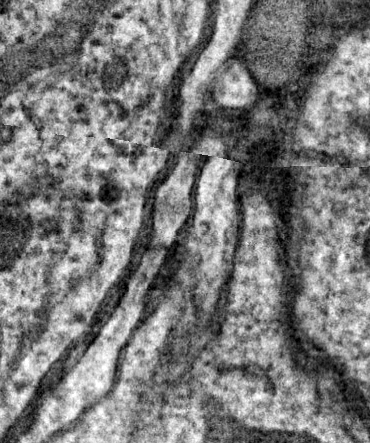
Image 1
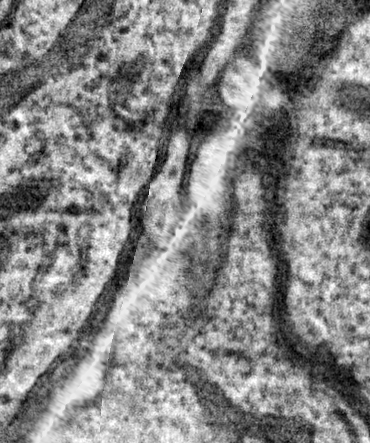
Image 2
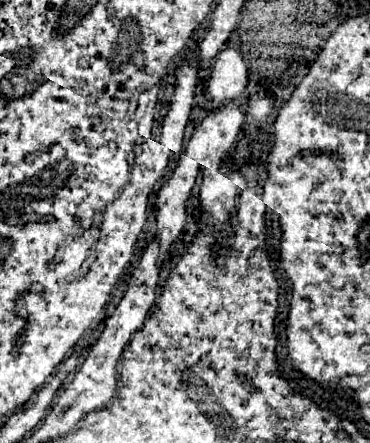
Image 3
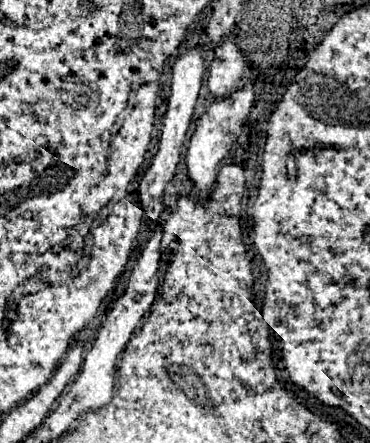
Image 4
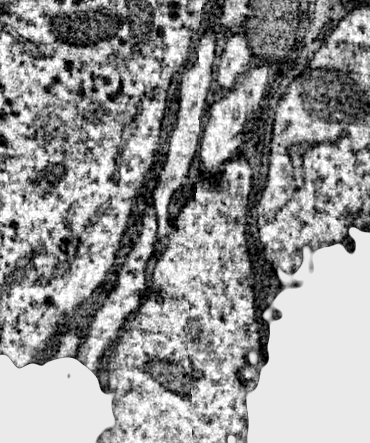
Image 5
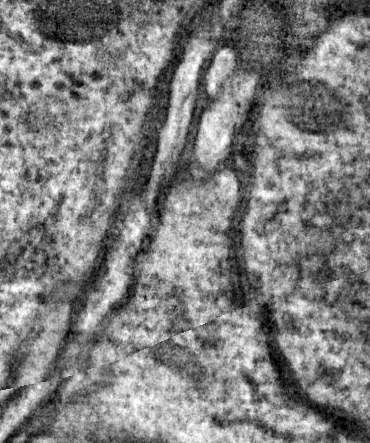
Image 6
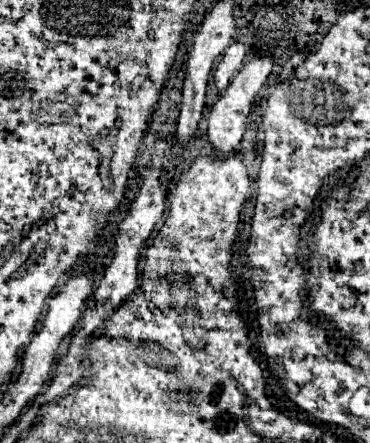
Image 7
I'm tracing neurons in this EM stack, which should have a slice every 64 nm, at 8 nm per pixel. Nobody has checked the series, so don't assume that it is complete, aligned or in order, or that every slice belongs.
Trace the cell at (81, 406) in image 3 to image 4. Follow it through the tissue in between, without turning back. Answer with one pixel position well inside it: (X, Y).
(94, 388)

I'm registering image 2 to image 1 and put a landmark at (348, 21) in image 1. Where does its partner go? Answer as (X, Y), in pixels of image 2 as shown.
(363, 8)

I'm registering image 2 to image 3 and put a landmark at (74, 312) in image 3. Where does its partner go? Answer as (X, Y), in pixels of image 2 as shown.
(60, 321)

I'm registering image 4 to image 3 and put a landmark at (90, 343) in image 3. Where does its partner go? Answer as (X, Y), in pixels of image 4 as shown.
(89, 345)

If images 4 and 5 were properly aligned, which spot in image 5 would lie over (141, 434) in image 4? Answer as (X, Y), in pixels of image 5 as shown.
(132, 435)

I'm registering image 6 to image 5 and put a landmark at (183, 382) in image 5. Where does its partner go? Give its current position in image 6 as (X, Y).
(194, 370)

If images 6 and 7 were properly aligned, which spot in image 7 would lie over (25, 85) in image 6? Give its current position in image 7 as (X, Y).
(36, 81)

